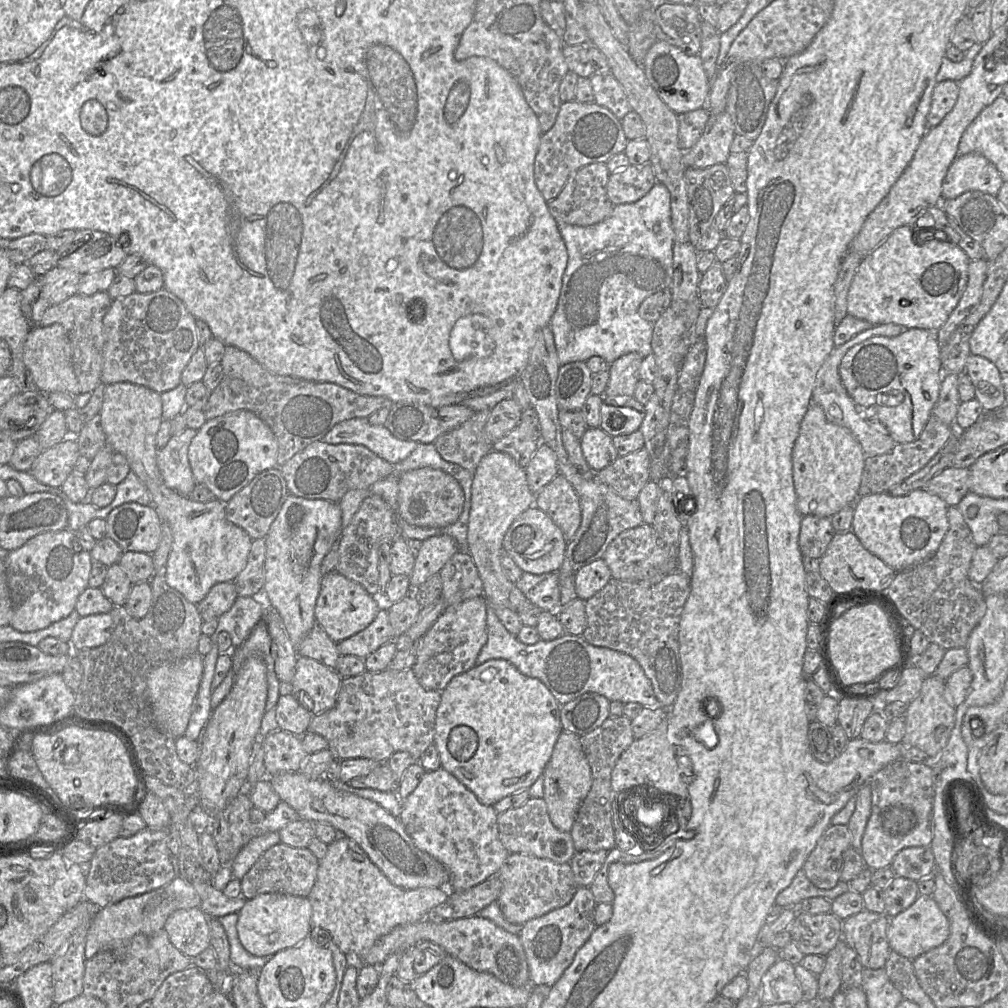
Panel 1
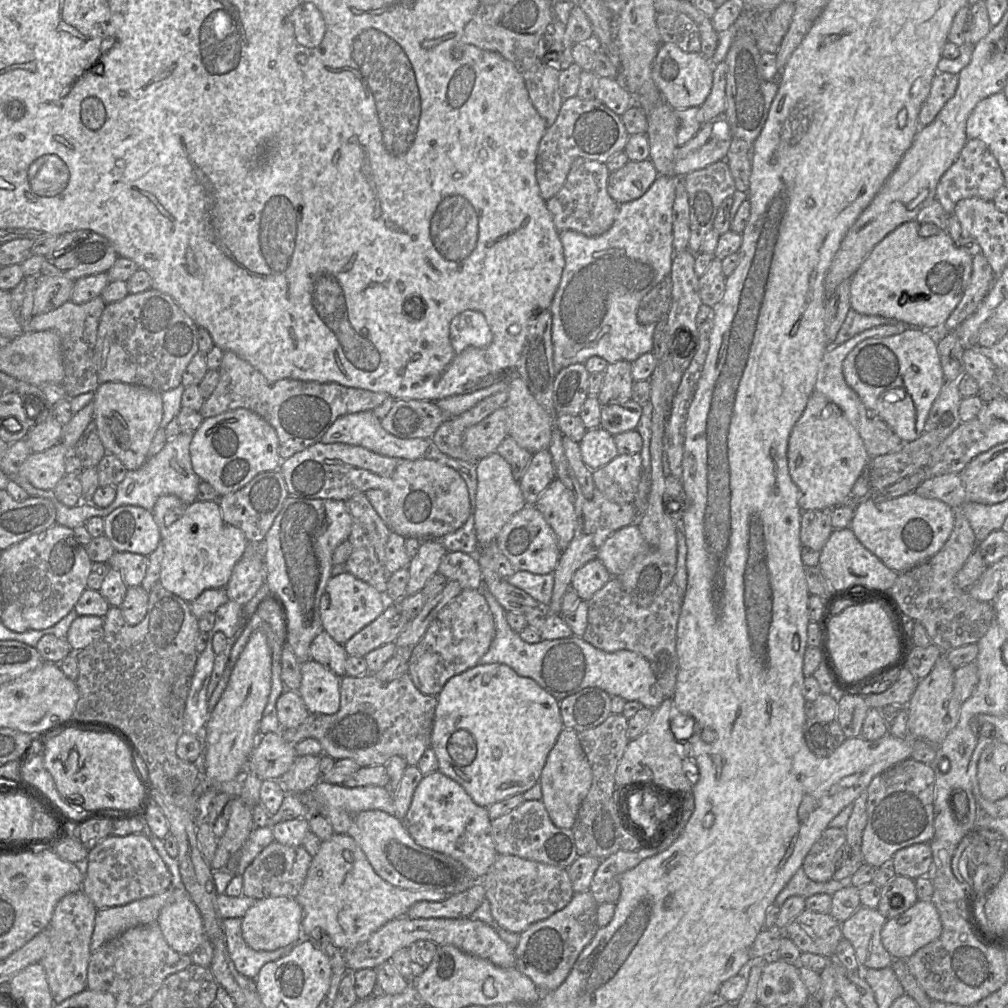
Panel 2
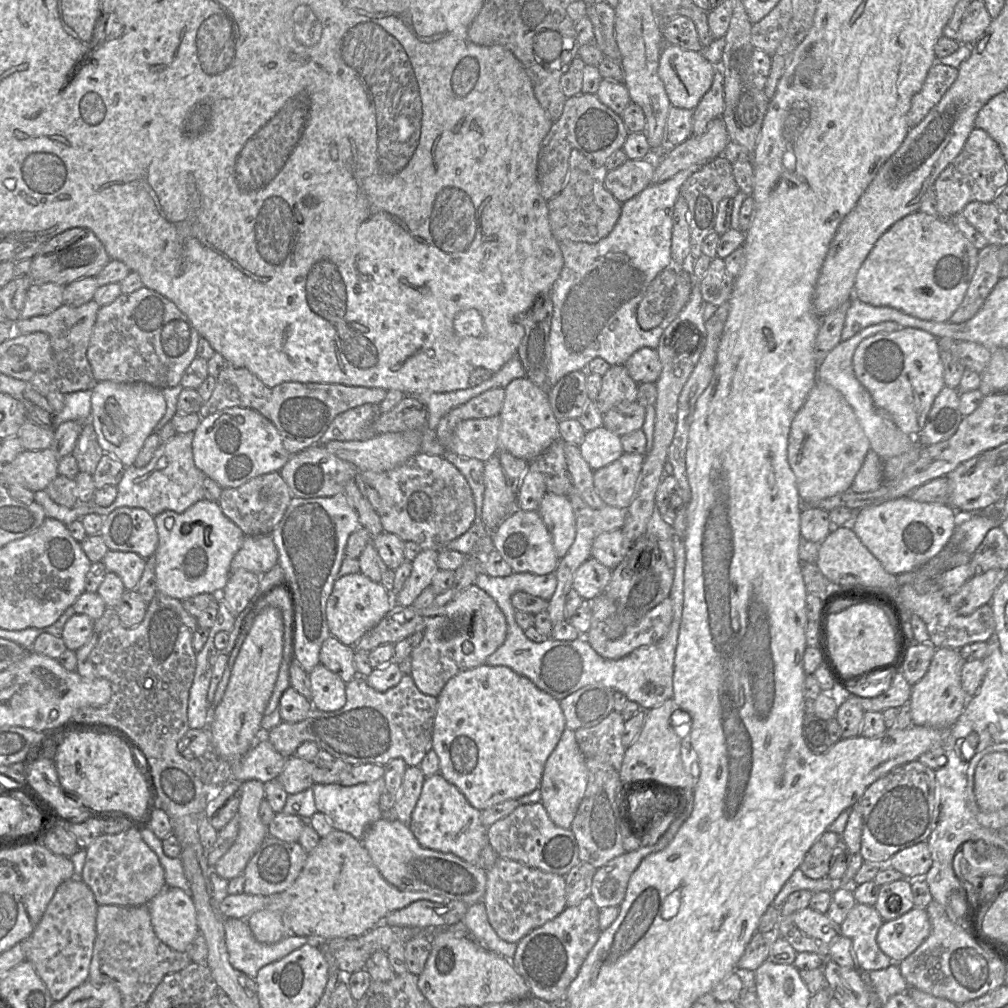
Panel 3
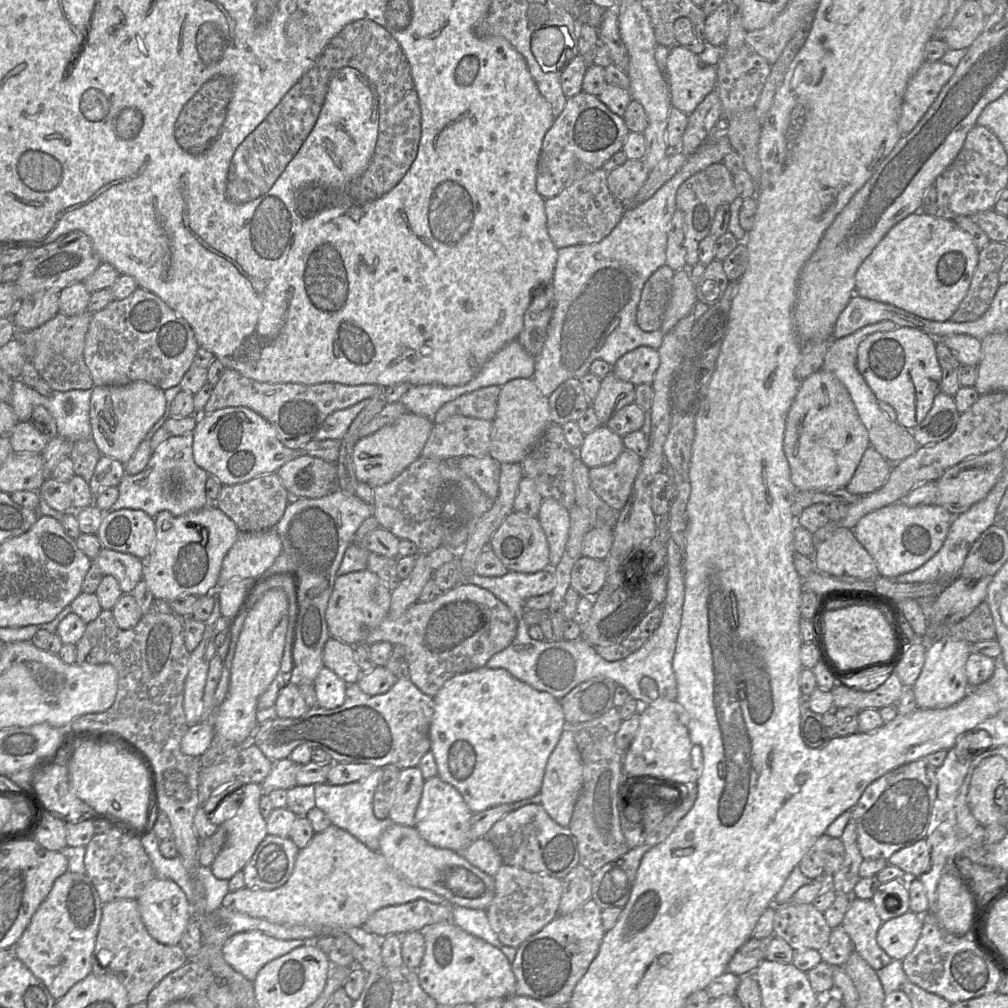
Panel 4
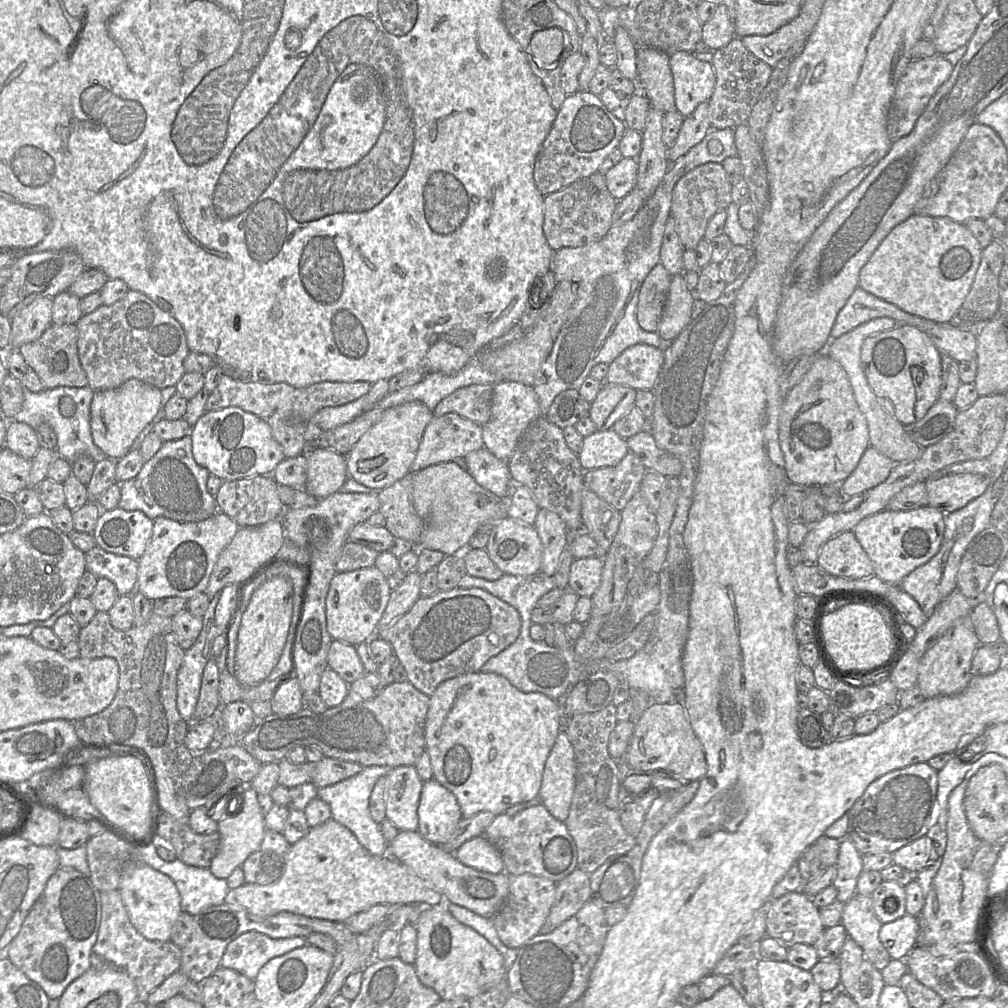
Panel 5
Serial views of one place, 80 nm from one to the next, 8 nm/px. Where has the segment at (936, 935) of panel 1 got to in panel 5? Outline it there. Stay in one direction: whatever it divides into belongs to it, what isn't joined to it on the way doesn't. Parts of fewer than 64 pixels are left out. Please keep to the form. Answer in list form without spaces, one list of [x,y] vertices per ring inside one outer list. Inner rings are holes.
[[[905,914],[893,922],[882,924],[879,939],[891,959],[905,960],[917,944],[919,931],[918,917]]]

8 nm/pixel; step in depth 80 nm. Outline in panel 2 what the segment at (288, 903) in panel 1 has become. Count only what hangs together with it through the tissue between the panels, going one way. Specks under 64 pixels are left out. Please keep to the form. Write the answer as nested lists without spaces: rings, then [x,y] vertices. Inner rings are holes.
[[[292,897],[260,899],[248,909],[241,919],[242,936],[246,944],[255,951],[275,951],[296,943],[302,938],[303,911]]]

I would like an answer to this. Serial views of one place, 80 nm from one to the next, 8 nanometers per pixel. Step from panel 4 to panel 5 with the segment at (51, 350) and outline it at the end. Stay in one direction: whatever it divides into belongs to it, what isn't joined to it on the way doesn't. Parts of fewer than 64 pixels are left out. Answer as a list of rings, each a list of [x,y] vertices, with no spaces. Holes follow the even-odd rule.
[[[51,324],[38,339],[23,344],[18,350],[26,363],[36,372],[45,389],[88,386],[88,378],[79,359],[76,324]]]

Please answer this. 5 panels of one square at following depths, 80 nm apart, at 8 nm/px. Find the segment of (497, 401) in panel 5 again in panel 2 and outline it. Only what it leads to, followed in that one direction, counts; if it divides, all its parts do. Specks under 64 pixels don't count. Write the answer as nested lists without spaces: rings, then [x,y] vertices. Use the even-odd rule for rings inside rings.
[[[521,377],[510,381],[507,392],[504,407],[510,418],[508,435],[532,454],[547,449],[553,430],[552,417],[536,401]]]

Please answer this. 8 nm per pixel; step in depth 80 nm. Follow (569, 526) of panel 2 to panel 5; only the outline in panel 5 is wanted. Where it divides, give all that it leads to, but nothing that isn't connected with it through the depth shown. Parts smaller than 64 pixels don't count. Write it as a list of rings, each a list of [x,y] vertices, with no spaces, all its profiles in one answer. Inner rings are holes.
[[[540,508],[533,525],[543,547],[541,572],[554,576],[570,541],[570,533],[559,515],[545,508]]]

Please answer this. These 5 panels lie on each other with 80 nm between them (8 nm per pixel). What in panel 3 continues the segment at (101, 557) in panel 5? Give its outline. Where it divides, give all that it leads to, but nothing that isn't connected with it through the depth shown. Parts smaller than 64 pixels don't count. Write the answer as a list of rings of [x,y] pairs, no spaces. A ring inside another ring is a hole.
[[[108,550],[102,562],[107,572],[121,578],[127,591],[136,590],[146,567],[146,559],[134,552]]]

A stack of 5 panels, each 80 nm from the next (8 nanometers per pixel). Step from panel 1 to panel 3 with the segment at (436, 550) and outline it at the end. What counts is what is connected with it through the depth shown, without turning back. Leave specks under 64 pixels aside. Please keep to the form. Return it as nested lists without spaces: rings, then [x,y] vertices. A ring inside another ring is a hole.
[[[425,549],[412,561],[411,574],[403,589],[396,595],[398,605],[412,605],[422,591],[431,585],[434,575],[439,571],[438,554],[439,551]]]

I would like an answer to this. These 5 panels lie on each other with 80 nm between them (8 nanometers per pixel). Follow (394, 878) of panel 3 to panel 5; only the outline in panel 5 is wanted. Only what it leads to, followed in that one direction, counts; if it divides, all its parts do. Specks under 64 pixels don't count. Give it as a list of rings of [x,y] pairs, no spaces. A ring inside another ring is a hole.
[[[399,831],[388,844],[388,854],[406,865],[418,877],[440,892],[450,903],[469,909],[475,914],[492,919],[504,902],[509,889],[509,875],[506,872],[490,874],[463,865],[441,846],[425,840],[418,831]]]

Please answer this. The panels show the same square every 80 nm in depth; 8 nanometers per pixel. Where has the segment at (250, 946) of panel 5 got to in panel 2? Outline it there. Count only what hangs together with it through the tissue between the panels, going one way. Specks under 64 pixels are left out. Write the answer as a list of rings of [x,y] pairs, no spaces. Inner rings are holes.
[[[240,918],[222,920],[222,928],[224,929],[227,949],[236,970],[250,979],[255,979],[265,964],[284,957],[295,946],[308,939],[302,936],[296,943],[275,951],[255,951],[243,939]]]

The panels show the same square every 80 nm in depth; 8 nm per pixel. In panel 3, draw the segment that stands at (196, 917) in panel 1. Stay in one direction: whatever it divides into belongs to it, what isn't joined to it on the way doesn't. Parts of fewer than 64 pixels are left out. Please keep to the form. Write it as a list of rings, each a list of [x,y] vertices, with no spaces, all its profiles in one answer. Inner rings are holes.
[[[166,887],[147,906],[156,936],[171,949],[186,952],[200,932],[191,895]]]

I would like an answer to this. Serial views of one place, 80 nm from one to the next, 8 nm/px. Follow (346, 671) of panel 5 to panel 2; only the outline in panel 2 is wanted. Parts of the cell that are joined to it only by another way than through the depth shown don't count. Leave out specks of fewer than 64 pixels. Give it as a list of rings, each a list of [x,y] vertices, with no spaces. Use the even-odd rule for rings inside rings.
[[[325,630],[318,634],[311,643],[310,659],[320,663],[340,678],[346,676],[347,657],[344,646],[337,643]]]

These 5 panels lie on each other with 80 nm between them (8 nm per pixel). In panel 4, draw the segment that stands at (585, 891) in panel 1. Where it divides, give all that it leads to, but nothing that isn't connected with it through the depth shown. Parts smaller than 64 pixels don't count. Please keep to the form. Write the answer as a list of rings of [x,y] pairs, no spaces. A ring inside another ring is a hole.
[[[590,898],[576,911],[555,917],[543,929],[517,947],[516,956],[512,962],[512,971],[516,978],[516,995],[531,997],[553,1006],[567,1007],[577,983],[597,956],[606,933],[602,924],[601,912],[602,909]]]

